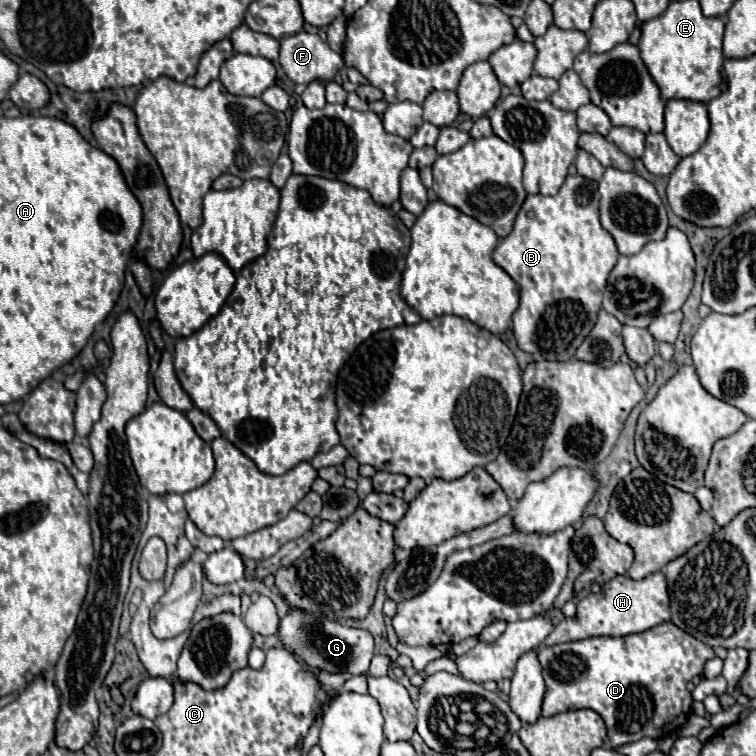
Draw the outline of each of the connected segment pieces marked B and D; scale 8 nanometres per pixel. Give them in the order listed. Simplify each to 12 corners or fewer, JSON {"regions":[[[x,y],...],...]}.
{"regions":[[[580,174],[526,196],[492,260],[520,350],[572,360],[618,260]],[[672,622],[538,648],[542,716],[678,732],[714,652]]]}

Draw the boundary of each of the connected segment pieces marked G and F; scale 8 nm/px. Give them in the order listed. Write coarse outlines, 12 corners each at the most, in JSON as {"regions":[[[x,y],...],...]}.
{"regions":[[[290,610],[278,638],[314,674],[366,672],[374,638]],[[318,36],[280,40],[280,66],[296,84],[332,80],[340,54]]]}

